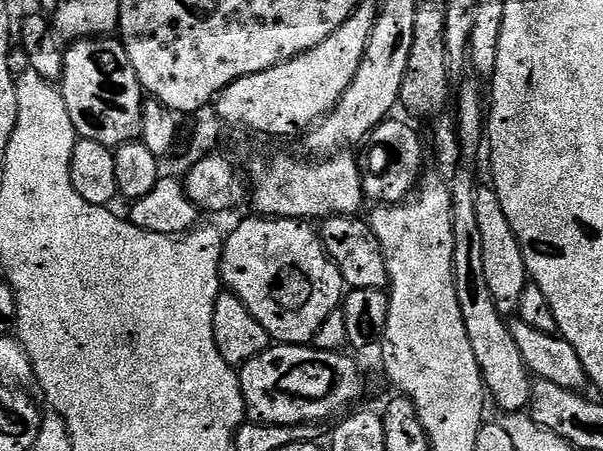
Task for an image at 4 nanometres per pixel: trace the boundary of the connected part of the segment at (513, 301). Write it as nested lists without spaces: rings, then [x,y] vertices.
[[[493,188],[477,189],[477,225],[483,241],[483,259],[485,259],[485,284],[489,284],[489,293],[493,296],[493,304],[497,304],[499,313],[511,316],[521,304],[521,292],[525,292],[527,269],[525,256],[521,256],[521,244],[509,228],[509,220],[501,209],[501,200],[497,200],[497,192]]]

